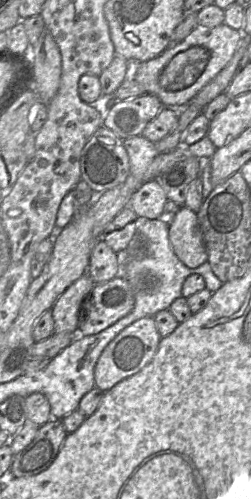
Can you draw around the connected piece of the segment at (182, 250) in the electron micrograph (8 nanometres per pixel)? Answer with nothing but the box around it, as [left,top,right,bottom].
[169,206,208,268]

